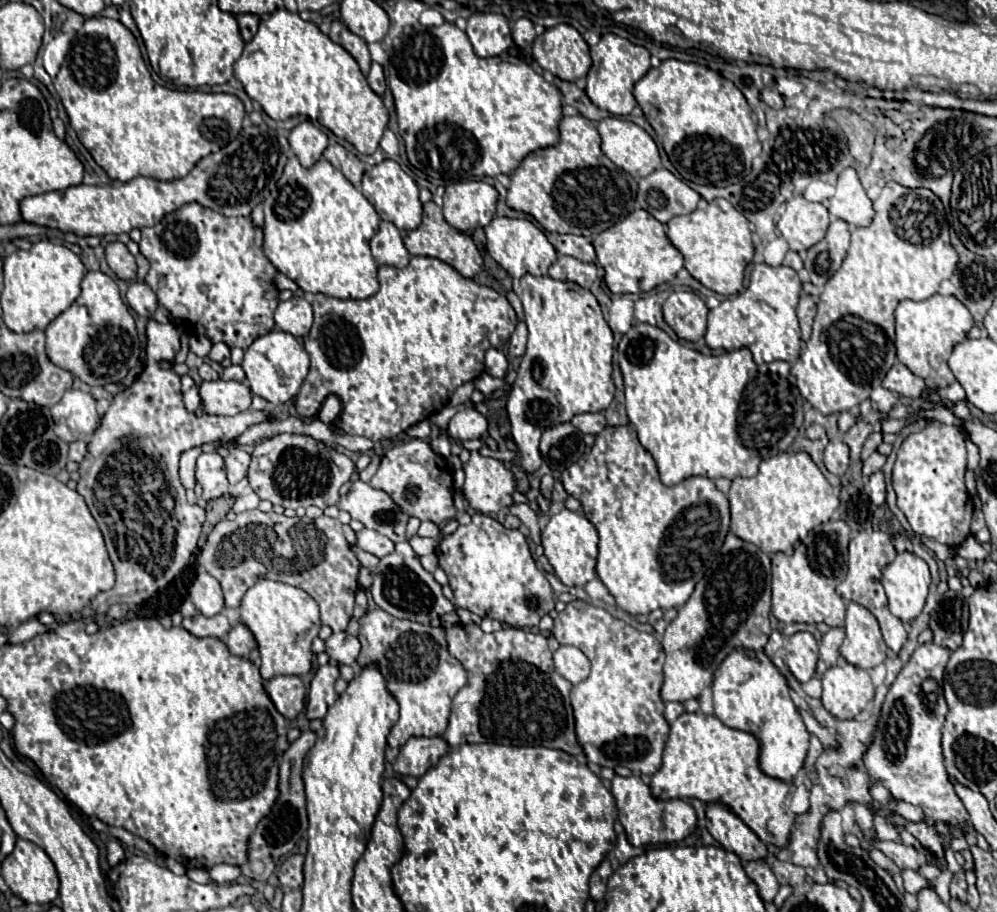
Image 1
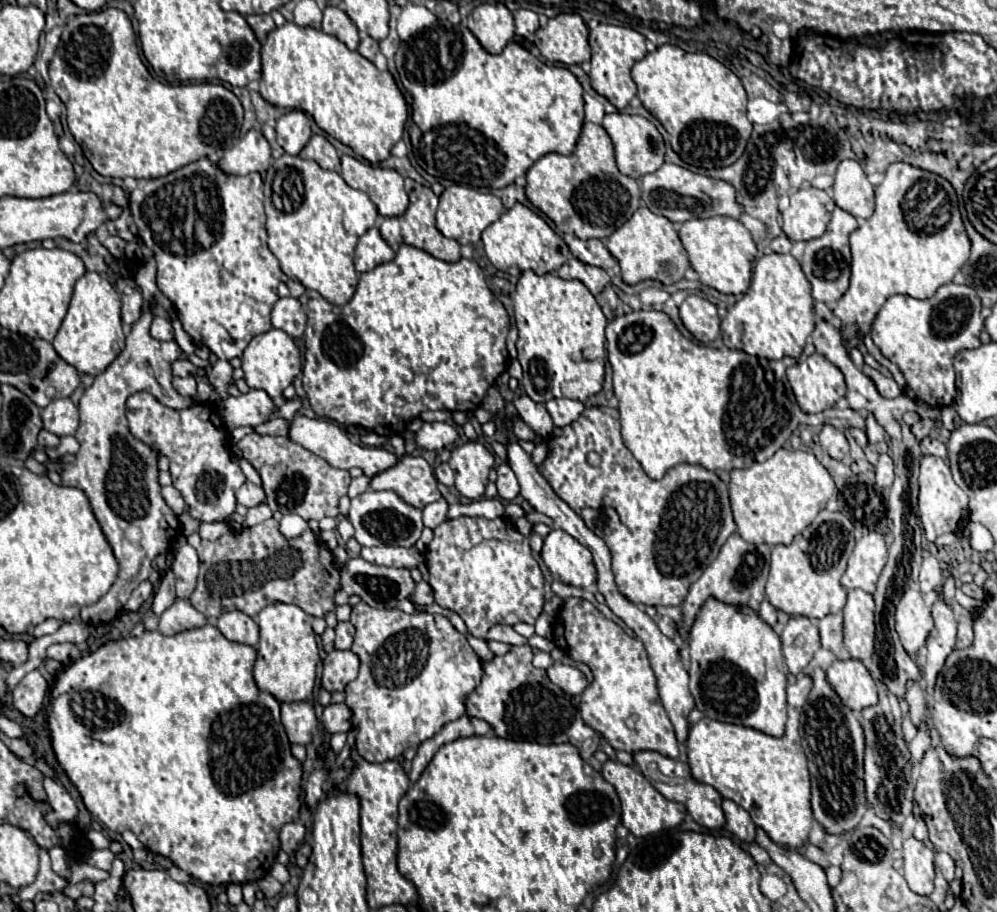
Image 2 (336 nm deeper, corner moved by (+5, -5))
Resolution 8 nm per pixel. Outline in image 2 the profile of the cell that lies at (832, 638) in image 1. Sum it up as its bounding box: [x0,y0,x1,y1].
[685,674,813,848]

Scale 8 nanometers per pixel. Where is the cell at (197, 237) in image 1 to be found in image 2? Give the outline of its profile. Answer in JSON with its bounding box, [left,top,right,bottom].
[129,158,283,360]

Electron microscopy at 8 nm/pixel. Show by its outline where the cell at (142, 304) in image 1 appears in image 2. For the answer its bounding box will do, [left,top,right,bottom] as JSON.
[151,316,173,340]

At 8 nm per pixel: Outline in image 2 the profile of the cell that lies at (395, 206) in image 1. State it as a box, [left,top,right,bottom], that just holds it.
[341,156,409,216]

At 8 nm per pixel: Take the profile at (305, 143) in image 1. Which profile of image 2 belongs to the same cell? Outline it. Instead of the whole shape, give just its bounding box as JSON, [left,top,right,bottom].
[275,110,313,156]

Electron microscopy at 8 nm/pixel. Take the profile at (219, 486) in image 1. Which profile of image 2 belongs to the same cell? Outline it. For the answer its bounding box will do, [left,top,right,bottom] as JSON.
[127,392,245,522]

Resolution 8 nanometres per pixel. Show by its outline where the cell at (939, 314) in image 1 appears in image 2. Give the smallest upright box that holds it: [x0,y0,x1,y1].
[871,282,981,408]

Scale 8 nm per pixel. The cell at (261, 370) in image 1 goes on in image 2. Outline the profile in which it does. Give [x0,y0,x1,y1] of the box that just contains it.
[243,328,301,398]

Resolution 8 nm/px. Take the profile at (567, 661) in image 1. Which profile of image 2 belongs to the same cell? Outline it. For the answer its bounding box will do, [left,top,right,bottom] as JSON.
[547,664,587,694]

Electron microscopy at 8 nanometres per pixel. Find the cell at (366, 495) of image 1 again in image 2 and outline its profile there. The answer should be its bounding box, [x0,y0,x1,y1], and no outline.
[349,490,423,548]

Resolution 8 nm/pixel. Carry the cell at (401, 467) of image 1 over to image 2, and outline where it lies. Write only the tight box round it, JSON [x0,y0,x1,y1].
[371,454,441,508]

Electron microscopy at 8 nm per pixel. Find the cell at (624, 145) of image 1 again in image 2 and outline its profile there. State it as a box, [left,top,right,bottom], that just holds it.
[601,112,665,180]

